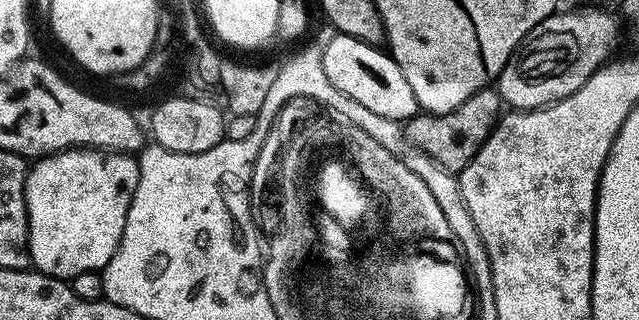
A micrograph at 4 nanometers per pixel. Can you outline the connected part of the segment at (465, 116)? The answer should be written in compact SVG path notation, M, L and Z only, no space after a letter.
M494 87L482 88L480 92L473 94L473 98L465 98L465 102L457 106L457 110L449 110L449 114L420 111L419 115L406 121L407 141L418 152L437 162L439 168L457 174L465 170L465 166L469 166L471 159L481 150L481 146L498 124L503 107L503 100Z

